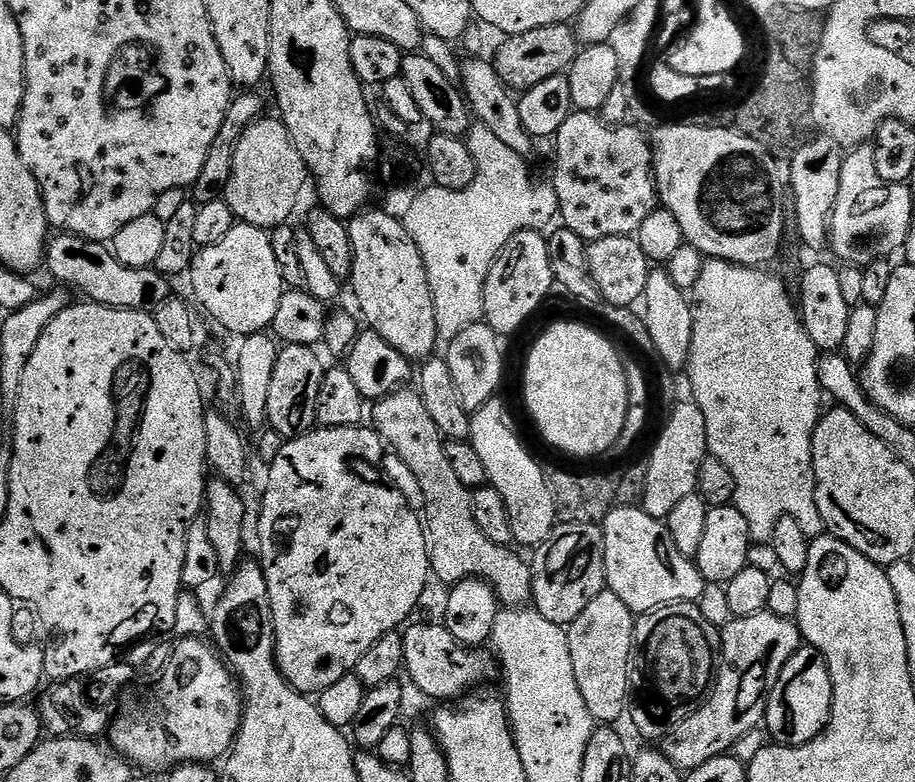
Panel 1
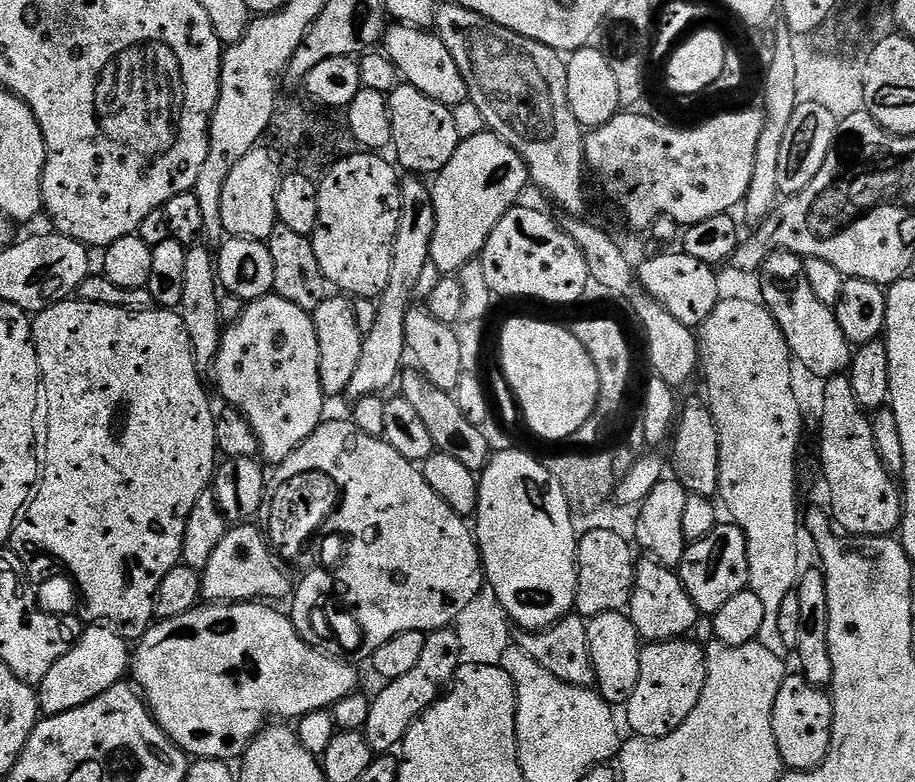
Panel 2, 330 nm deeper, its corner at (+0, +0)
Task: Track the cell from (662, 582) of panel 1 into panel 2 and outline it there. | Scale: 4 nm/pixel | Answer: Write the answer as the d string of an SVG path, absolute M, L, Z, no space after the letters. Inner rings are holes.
M644 558L636 566L636 585L626 614L636 627L641 641L674 640L684 638L693 631L698 615L696 603L684 589L684 583L673 569L659 564L657 560Z

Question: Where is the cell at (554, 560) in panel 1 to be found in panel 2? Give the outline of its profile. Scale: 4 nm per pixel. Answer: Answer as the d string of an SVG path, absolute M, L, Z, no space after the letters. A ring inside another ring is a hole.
M594 529L579 537L576 545L578 590L575 611L585 618L607 612L624 612L632 600L636 585L637 557L632 557L633 545L613 530Z

